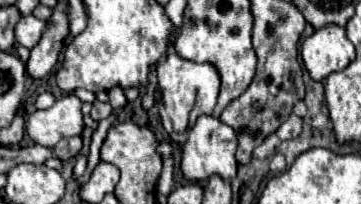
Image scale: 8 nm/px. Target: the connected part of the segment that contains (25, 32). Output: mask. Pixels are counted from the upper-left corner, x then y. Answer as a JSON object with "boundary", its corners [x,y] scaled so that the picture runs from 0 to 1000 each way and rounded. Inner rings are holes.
{"boundary":[[[61,78],[55,108],[44,118],[44,206],[72,225],[72,235],[89,235],[105,216],[116,157],[122,157],[122,127],[127,108],[100,88],[100,78]]]}

